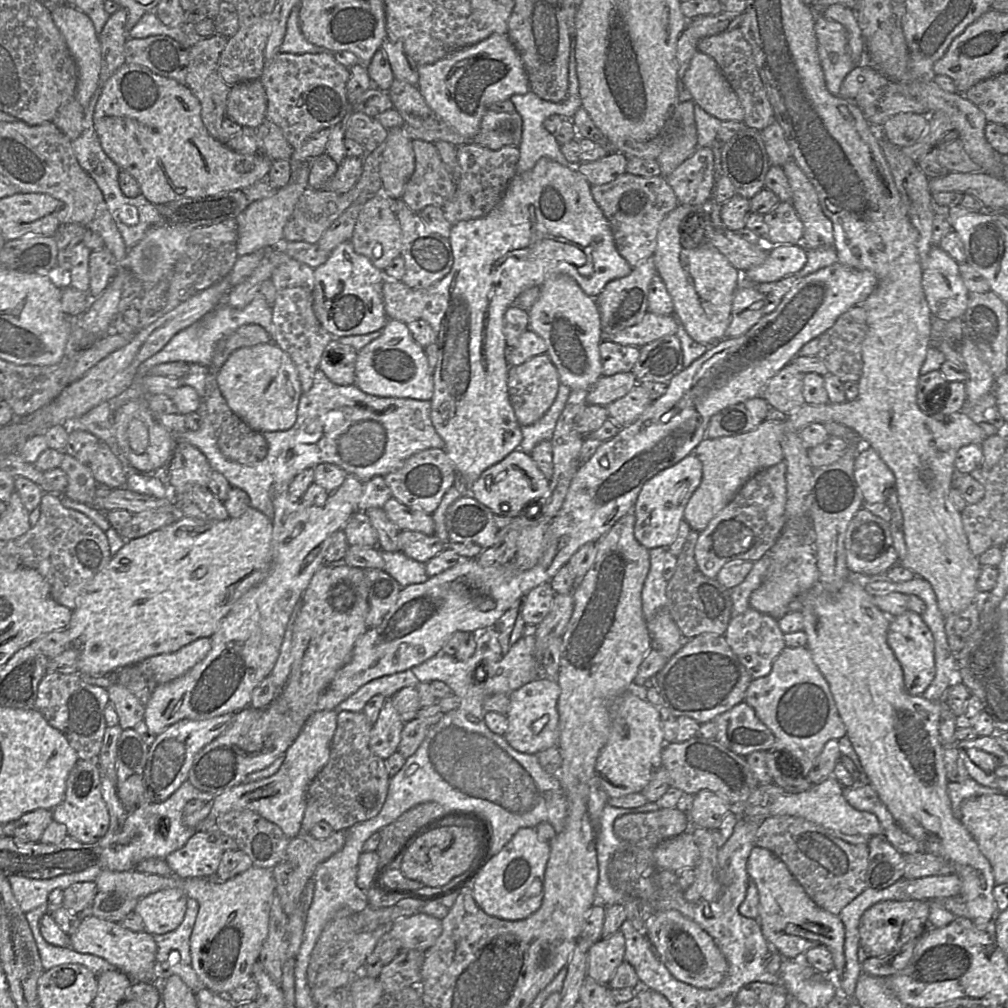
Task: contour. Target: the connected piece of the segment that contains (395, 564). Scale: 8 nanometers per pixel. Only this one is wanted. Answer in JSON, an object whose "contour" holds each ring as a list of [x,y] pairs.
{"contour":[[[381,550],[381,555],[385,562],[384,571],[395,578],[402,588],[429,579],[425,563],[411,559],[402,552]]]}

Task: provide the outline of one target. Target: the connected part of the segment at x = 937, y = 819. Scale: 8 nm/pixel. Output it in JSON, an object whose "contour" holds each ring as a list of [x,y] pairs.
{"contour":[[[846,580],[838,594],[831,595],[823,588],[822,584],[819,582],[810,590],[808,590],[805,594],[798,598],[802,598],[803,602],[802,615],[804,620],[804,632],[807,634],[808,637],[807,648],[812,654],[814,663],[817,665],[818,669],[823,674],[829,684],[830,691],[838,709],[838,713],[845,725],[847,732],[846,735],[850,739],[851,744],[860,760],[861,766],[868,778],[869,784],[876,791],[880,800],[884,803],[889,812],[892,814],[897,824],[906,833],[908,833],[910,836],[912,836],[921,843],[922,852],[935,855],[939,858],[947,859],[955,864],[955,875],[957,875],[962,882],[959,896],[966,903],[967,910],[969,913],[968,919],[973,921],[973,923],[978,929],[986,931],[988,923],[992,919],[996,919],[996,915],[999,912],[997,903],[993,895],[993,889],[996,884],[993,870],[989,861],[981,853],[977,843],[975,842],[971,834],[964,827],[961,821],[959,821],[959,819],[954,816],[951,809],[951,802],[947,790],[947,784],[949,781],[946,776],[943,756],[944,748],[939,738],[941,701],[930,701],[924,698],[922,695],[912,696],[906,692],[901,665],[887,643],[887,632],[890,624],[890,616],[888,616],[876,605],[874,605],[874,603],[872,602],[872,596],[865,590],[865,588],[860,583]]]}

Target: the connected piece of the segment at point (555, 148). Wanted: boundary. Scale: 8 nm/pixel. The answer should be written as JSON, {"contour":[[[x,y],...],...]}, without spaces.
{"contour":[[[573,36],[570,45],[570,55],[568,63],[568,91],[567,97],[564,101],[559,103],[546,101],[539,98],[530,90],[526,94],[513,95],[509,99],[514,104],[515,111],[522,118],[522,135],[520,144],[518,145],[519,160],[516,164],[517,174],[531,170],[535,166],[535,164],[543,157],[549,158],[563,166],[576,168],[577,165],[579,165],[571,164],[565,159],[565,157],[561,153],[559,142],[543,126],[544,120],[553,114],[563,115],[569,119],[572,119],[581,106],[579,82],[576,73],[575,36]]]}

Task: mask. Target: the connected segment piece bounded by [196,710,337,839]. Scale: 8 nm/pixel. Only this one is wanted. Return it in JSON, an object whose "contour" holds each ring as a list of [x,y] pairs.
{"contour":[[[321,710],[312,713],[287,749],[279,770],[267,778],[247,784],[240,783],[215,795],[209,815],[197,825],[196,831],[216,830],[216,820],[220,815],[248,809],[278,825],[290,839],[296,838],[302,829],[307,789],[330,758],[330,746],[336,727],[336,711]]]}

